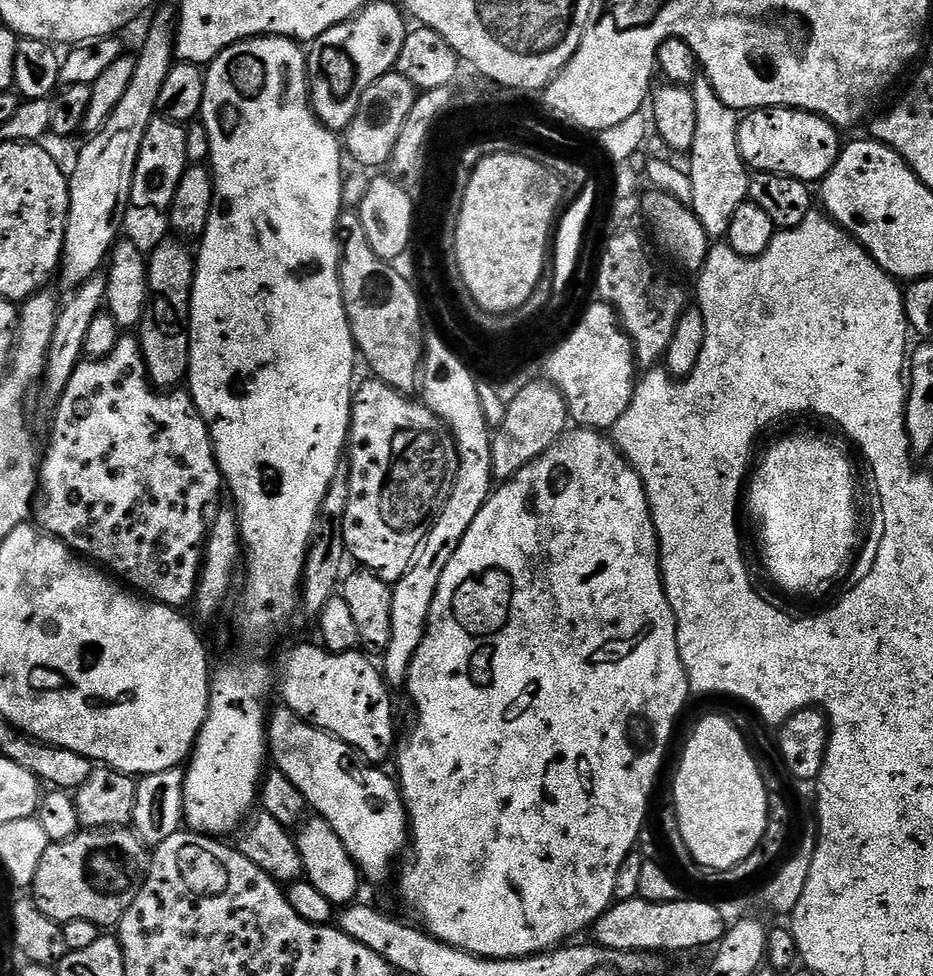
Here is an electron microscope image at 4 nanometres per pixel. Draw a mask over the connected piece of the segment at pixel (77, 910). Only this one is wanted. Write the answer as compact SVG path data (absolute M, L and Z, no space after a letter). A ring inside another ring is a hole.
M131 827L81 830L75 836L49 843L46 854L42 854L42 862L38 862L38 874L32 883L30 896L38 910L46 914L46 918L61 926L75 920L94 922L101 926L116 926L119 925L122 914L130 910L130 902L134 902L138 890L144 885L149 859L149 845L140 841L140 837Z

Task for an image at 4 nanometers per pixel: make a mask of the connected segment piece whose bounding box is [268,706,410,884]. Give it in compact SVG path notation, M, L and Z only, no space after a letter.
M277 707L268 718L268 750L275 771L286 774L290 782L302 794L305 805L315 815L330 822L330 830L342 838L350 858L360 870L365 881L380 884L392 872L392 856L399 854L410 844L410 829L408 826L408 811L404 809L404 797L401 796L397 781L391 775L380 772L379 767L365 762L355 748L342 742L329 732L315 728L313 724L305 724L289 708Z

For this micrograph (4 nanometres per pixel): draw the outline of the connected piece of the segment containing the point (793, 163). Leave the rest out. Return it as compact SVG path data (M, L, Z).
M753 108L738 126L738 150L752 172L773 172L819 182L840 156L839 135L836 125L815 112L803 112L801 108Z

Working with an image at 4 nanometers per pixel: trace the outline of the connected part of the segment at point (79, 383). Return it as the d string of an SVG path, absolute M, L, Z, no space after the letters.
M124 334L114 346L114 350L106 354L106 358L88 360L76 367L55 408L56 421L52 424L52 441L48 444L48 453L45 456L43 453L42 463L38 468L38 503L34 508L34 516L39 527L61 540L81 557L103 566L109 573L119 577L129 589L143 594L147 599L155 600L158 604L169 604L177 610L183 609L183 604L191 605L204 562L204 542L208 539L208 507L215 502L220 488L222 492L222 477L216 464L212 433L208 431L208 423L202 418L191 395L184 390L157 390L148 378L148 367L140 349L139 339L135 335Z

